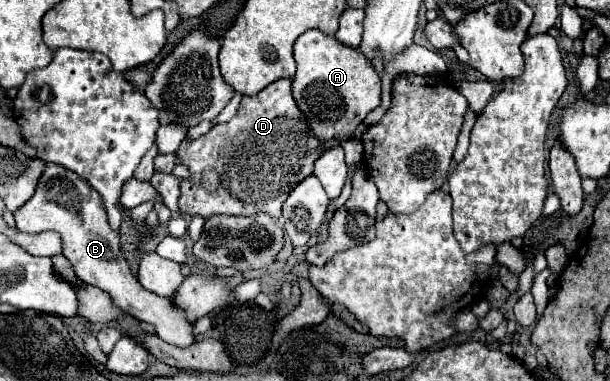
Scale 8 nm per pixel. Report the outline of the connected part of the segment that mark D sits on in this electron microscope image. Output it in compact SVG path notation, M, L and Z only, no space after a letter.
M281 79L281 81L275 81L271 83L269 87L265 87L263 91L259 91L259 95L253 95L253 97L243 97L241 99L241 107L239 111L233 115L231 121L227 123L221 123L221 125L215 125L209 133L201 135L199 139L195 141L183 141L177 155L183 159L183 165L189 167L191 171L191 181L181 181L181 197L179 197L179 209L183 213L189 213L189 215L201 215L201 217L209 217L209 215L259 215L259 213L267 213L271 215L273 219L279 219L281 217L281 205L285 203L287 195L293 191L293 187L297 187L307 175L313 173L313 163L321 157L321 153L325 149L321 149L321 141L319 139L313 139L313 131L309 131L309 123L307 119L301 115L293 95L291 95L291 79Z

